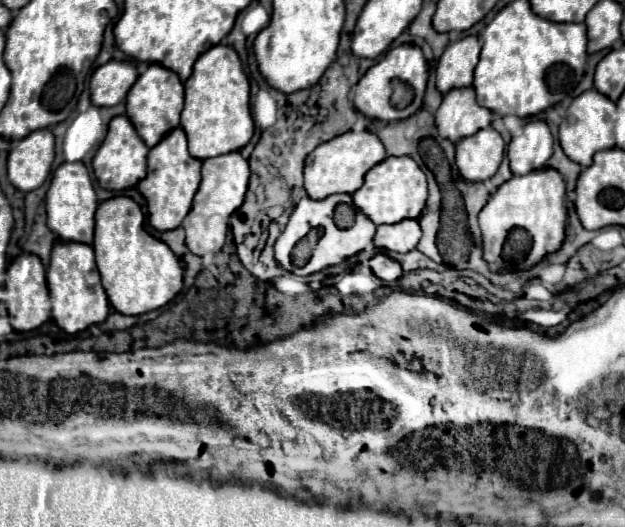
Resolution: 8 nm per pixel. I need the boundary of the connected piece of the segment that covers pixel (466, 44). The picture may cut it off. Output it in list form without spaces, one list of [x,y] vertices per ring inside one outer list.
[[[464,36],[446,46],[436,68],[436,88],[442,94],[472,84],[472,72],[478,64],[480,48],[482,44],[476,36]]]

